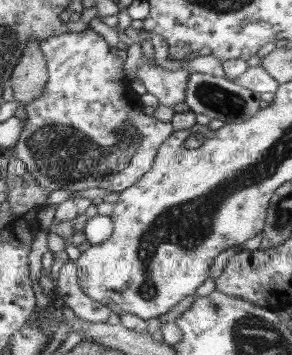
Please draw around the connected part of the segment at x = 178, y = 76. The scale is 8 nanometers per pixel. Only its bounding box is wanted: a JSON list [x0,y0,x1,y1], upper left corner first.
[135,56,193,108]

